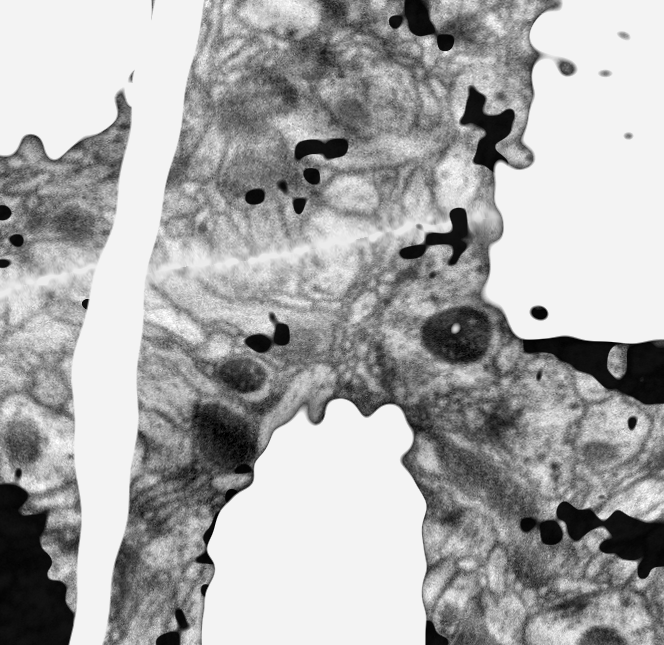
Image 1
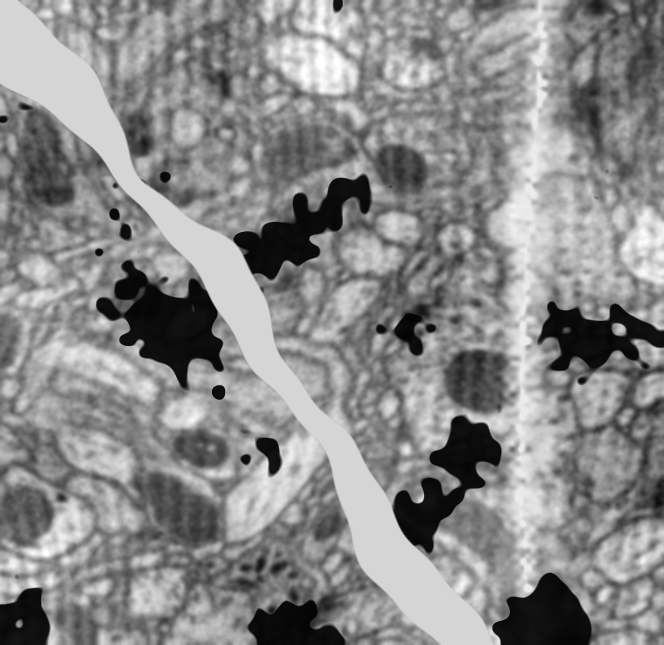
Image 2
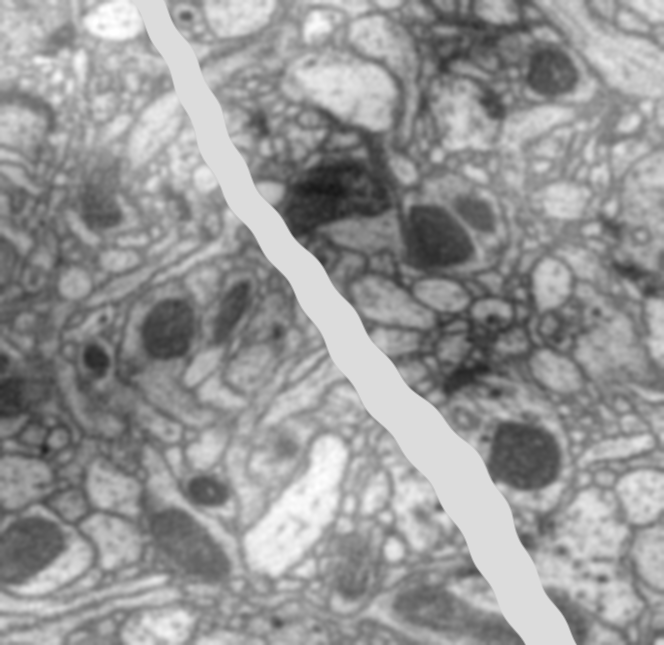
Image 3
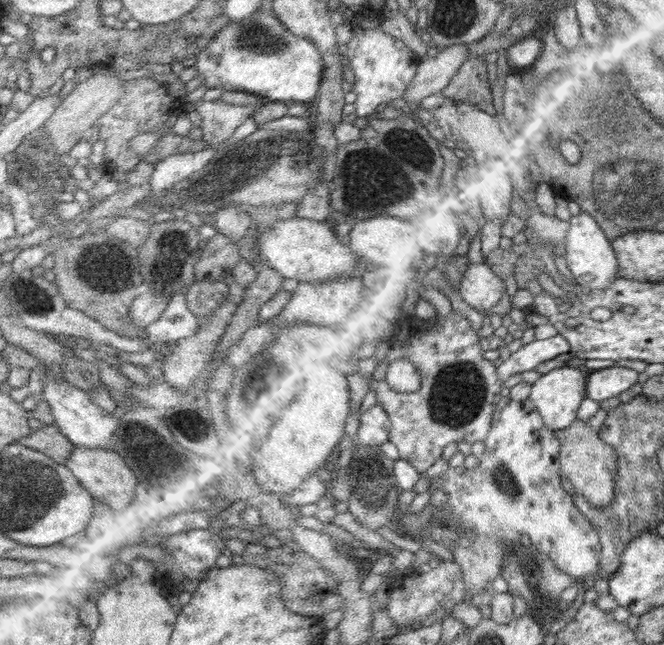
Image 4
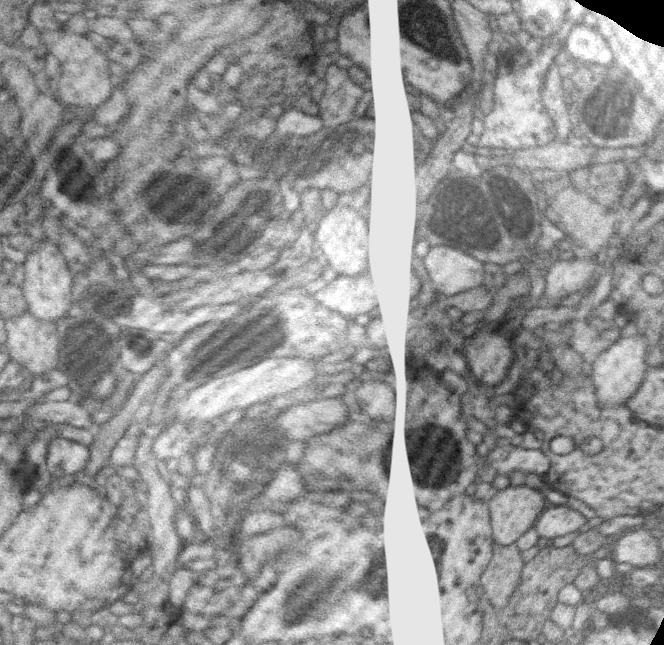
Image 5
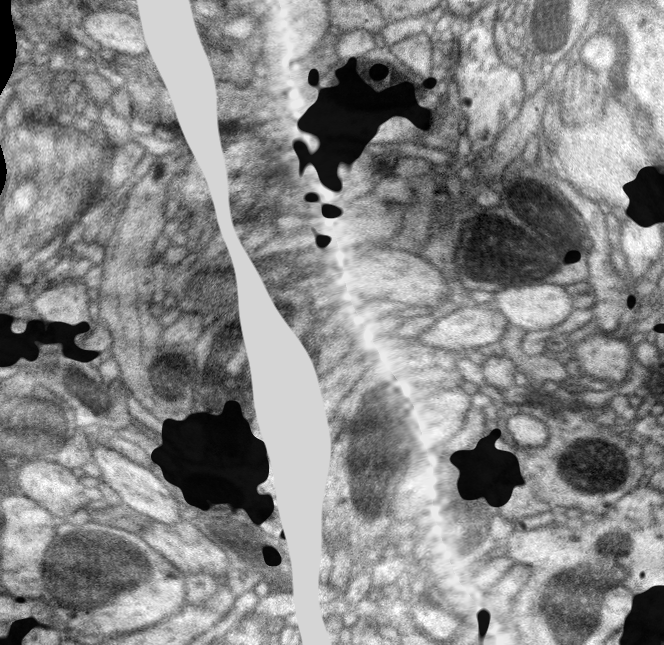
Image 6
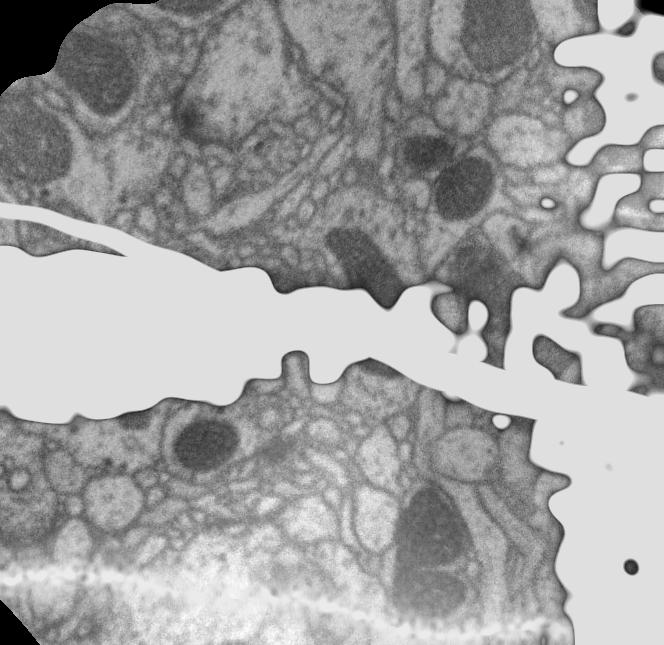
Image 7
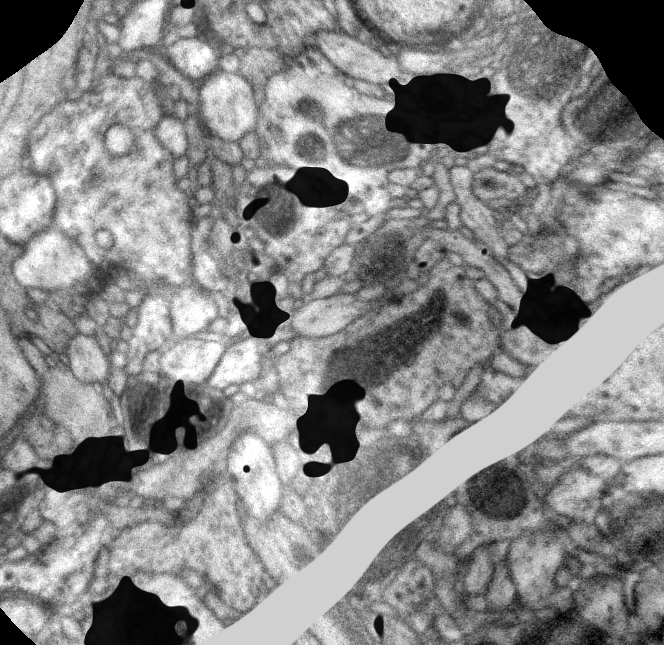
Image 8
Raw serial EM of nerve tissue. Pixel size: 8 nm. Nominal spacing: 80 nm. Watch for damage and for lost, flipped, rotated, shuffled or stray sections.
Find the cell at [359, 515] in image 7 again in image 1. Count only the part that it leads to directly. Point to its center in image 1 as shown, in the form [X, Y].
[357, 193]

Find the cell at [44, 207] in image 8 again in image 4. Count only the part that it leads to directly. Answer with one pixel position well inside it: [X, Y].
[647, 256]

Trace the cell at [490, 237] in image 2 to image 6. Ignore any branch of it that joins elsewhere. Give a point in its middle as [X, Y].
[641, 243]

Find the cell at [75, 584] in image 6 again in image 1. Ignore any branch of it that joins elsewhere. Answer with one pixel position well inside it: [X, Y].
[37, 446]

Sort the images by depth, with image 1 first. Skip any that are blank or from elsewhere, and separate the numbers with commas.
1, 2, 3, 4, 5, 6, 7, 8

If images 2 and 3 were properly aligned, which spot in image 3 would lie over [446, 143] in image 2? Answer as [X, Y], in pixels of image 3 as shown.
[484, 218]

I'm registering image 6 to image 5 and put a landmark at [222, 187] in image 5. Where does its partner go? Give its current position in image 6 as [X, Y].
[197, 346]

